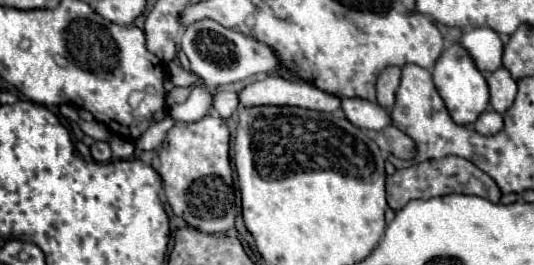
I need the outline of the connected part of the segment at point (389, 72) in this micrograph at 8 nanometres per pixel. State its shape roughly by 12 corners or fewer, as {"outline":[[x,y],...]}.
{"outline":[[387,67],[377,81],[377,103],[391,109],[401,67]]}

